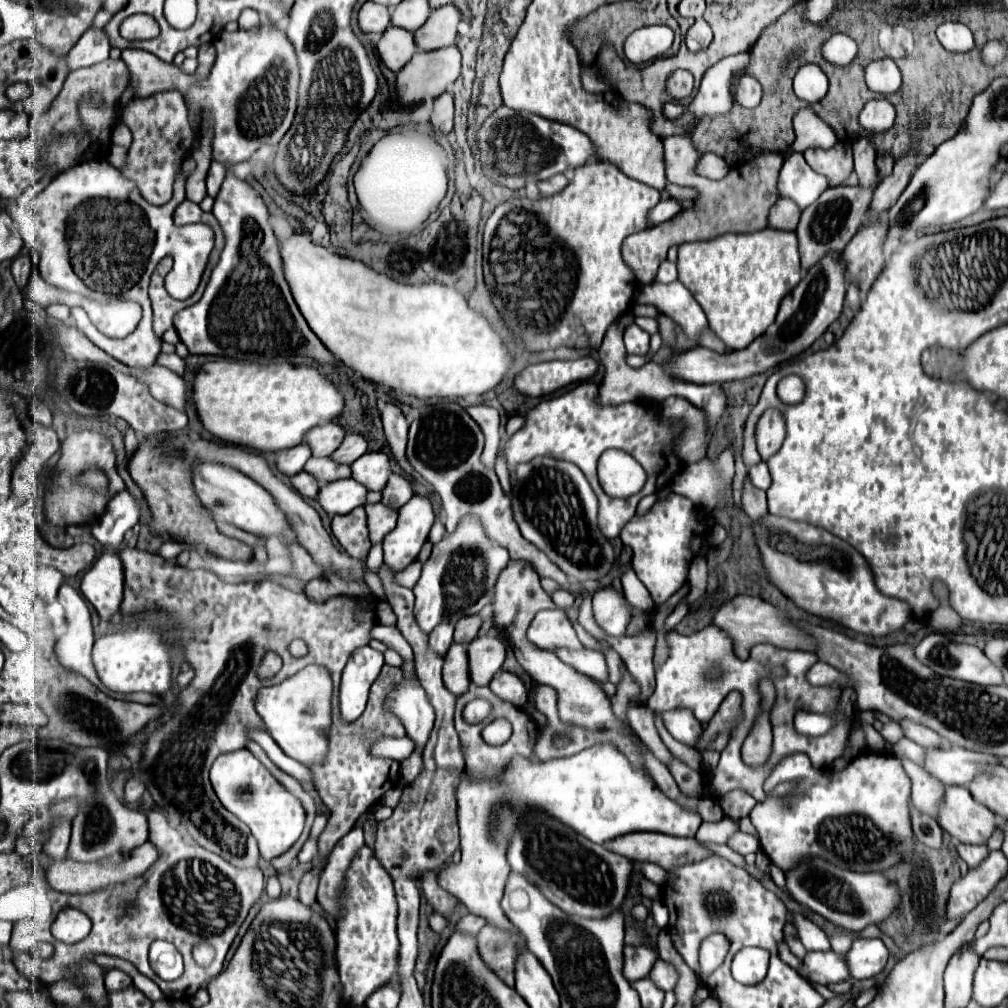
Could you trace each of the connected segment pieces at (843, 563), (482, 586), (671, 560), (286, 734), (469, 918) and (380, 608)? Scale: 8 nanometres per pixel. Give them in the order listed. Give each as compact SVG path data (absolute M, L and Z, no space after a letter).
M765 514L761 520L753 522L753 534L769 582L805 612L837 620L849 630L865 636L887 636L903 628L911 618L905 602L887 598L875 588L865 558L851 544L839 540L831 532L807 522Z
M467 516L463 524L447 534L439 544L433 546L433 554L423 566L421 578L413 588L415 594L415 620L423 632L431 632L437 624L453 624L463 616L479 614L483 606L491 602L491 592L499 570L509 564L509 552L499 544L491 544L479 528L479 520Z
M669 495L667 500L657 502L645 516L635 516L623 530L623 544L633 548L633 570L637 578L651 592L653 602L659 606L669 596L673 596L687 580L689 564L693 554L689 550L689 540L693 534L705 532L705 516L697 512L695 504L681 495Z
M305 666L295 676L277 686L263 688L257 696L257 712L263 718L267 732L279 748L293 760L311 766L327 758L327 732L331 726L331 694L333 684L329 670L323 666Z
M463 914L461 920L459 920L457 926L455 926L455 932L465 932L465 934L469 934L469 936L475 936L485 924L487 924L487 922L485 922L483 918L479 918L479 916Z
M379 602L376 608L377 618L380 624L386 626L396 625L397 618L387 602Z

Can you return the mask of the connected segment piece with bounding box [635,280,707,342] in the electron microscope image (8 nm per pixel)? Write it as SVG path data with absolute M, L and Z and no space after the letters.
M653 280L651 284L641 286L641 290L635 296L635 302L651 304L661 314L671 316L693 342L697 342L699 332L707 326L705 312L701 310L701 306L695 302L691 292L679 280L671 284L661 284Z

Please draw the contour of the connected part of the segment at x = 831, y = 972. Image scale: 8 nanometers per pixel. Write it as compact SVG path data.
M807 952L799 974L811 984L831 984L849 978L845 958L835 952Z

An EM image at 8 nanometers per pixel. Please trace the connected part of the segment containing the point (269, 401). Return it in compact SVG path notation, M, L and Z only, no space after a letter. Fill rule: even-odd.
M237 360L205 362L193 382L193 402L197 416L207 432L227 444L247 446L259 452L277 452L301 444L303 434L309 428L331 422L343 410L343 394L333 386L331 380L309 366L293 366L289 362L273 362L267 366L259 362Z

